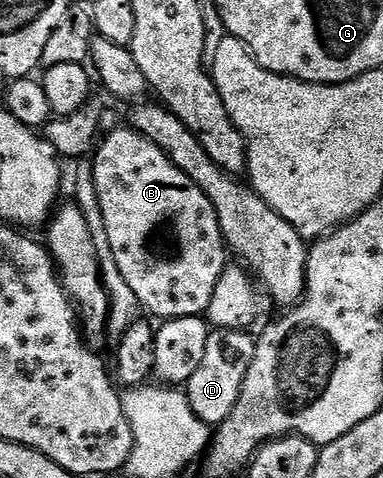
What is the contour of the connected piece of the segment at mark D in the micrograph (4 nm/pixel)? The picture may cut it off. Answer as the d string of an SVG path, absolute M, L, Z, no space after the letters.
M213 328L209 332L202 363L198 363L198 371L190 375L186 386L190 407L194 415L202 419L202 423L218 427L223 421L230 419L242 395L242 383L246 383L246 371L250 371L250 363L254 363L257 338L251 337L252 335L243 329Z

